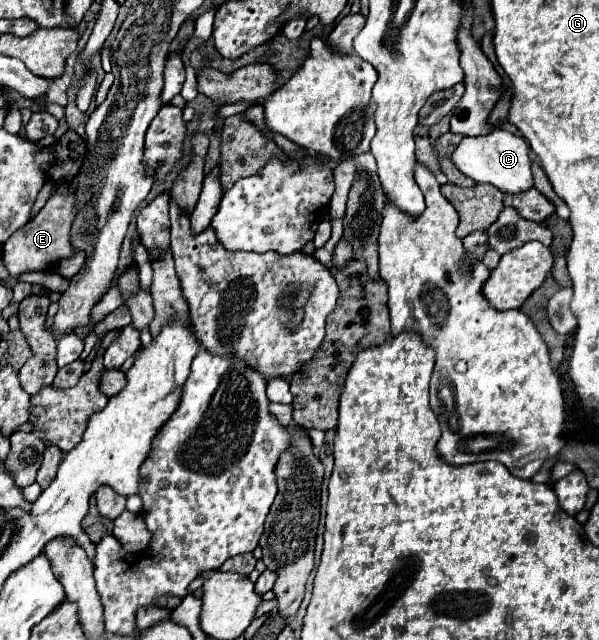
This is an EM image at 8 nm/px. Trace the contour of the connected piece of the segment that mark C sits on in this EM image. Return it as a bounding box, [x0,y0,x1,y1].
[453,129,533,195]

